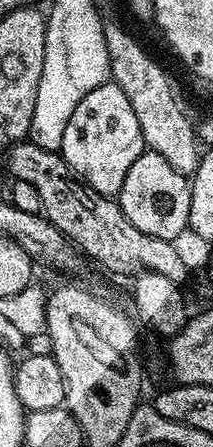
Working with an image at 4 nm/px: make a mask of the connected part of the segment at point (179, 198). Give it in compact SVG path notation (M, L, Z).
M144 150L138 155L124 177L124 186L119 190L116 199L128 222L132 222L136 230L152 234L152 238L174 242L182 231L187 231L190 180L180 174L180 170L175 170L169 164L168 158L160 158L160 154Z

